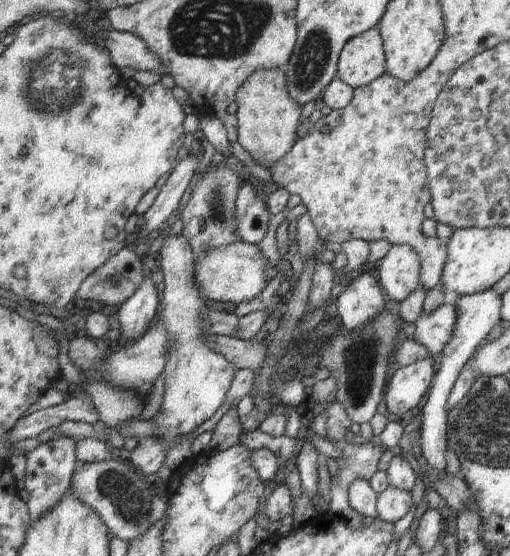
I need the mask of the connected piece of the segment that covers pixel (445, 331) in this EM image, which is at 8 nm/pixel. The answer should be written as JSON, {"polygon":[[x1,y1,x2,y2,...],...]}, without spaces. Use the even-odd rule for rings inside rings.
{"polygon":[[443,304,433,313,421,313,415,321,414,340,427,347,431,355,441,353,449,337,453,335,453,329,457,323,457,307,455,304]]}

